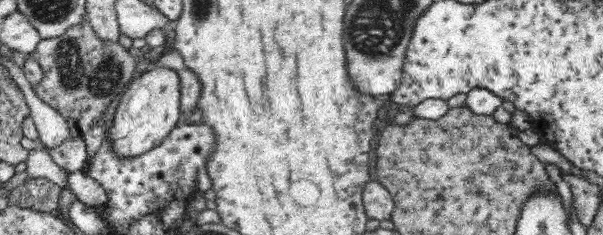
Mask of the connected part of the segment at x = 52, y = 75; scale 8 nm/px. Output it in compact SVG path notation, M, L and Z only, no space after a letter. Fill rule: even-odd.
M86 19L71 25L62 35L42 38L34 53L44 71L44 80L36 87L36 95L44 102L57 109L70 127L70 137L83 136L93 121L106 109L118 95L127 88L135 71L136 59L122 43L100 38L94 26Z

